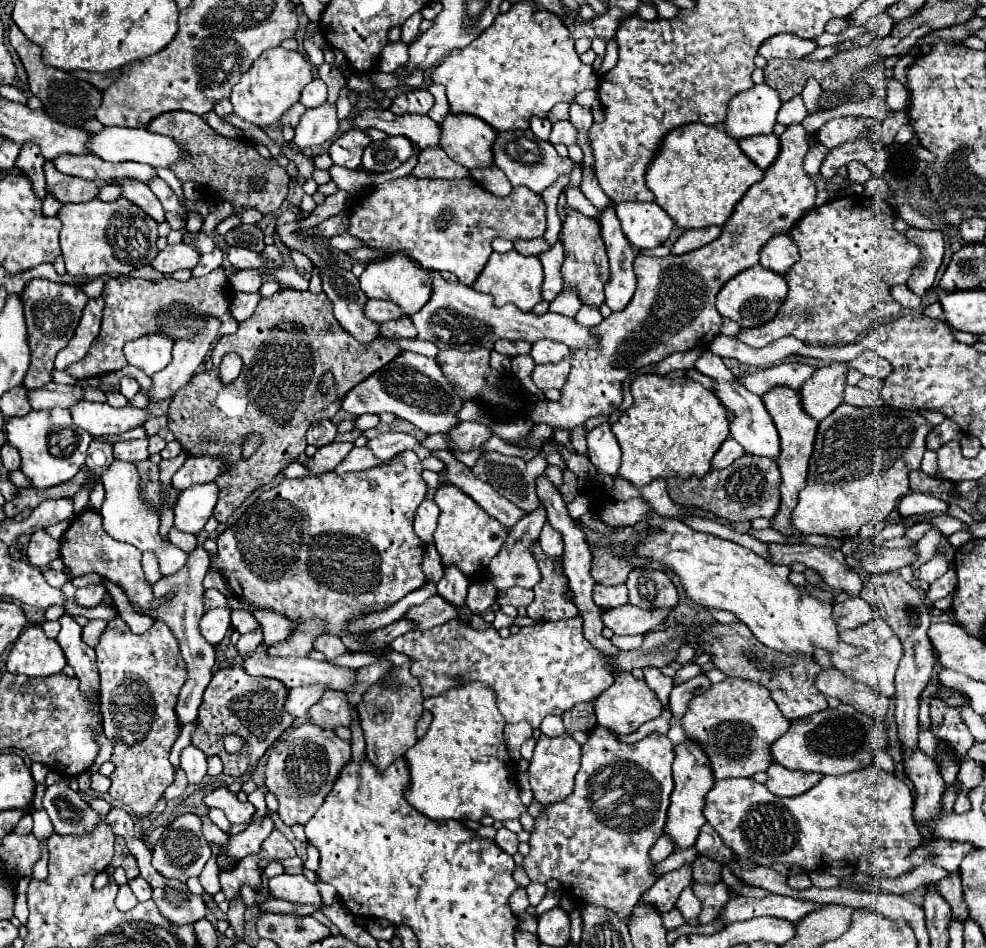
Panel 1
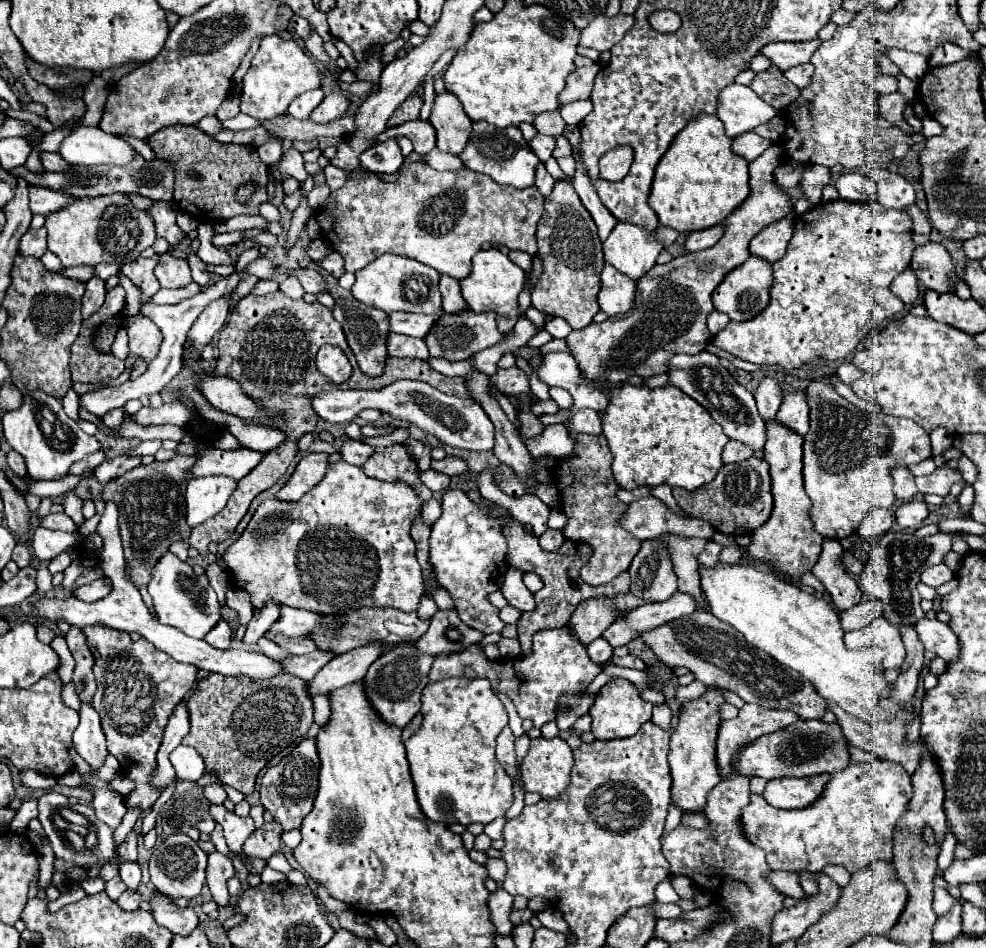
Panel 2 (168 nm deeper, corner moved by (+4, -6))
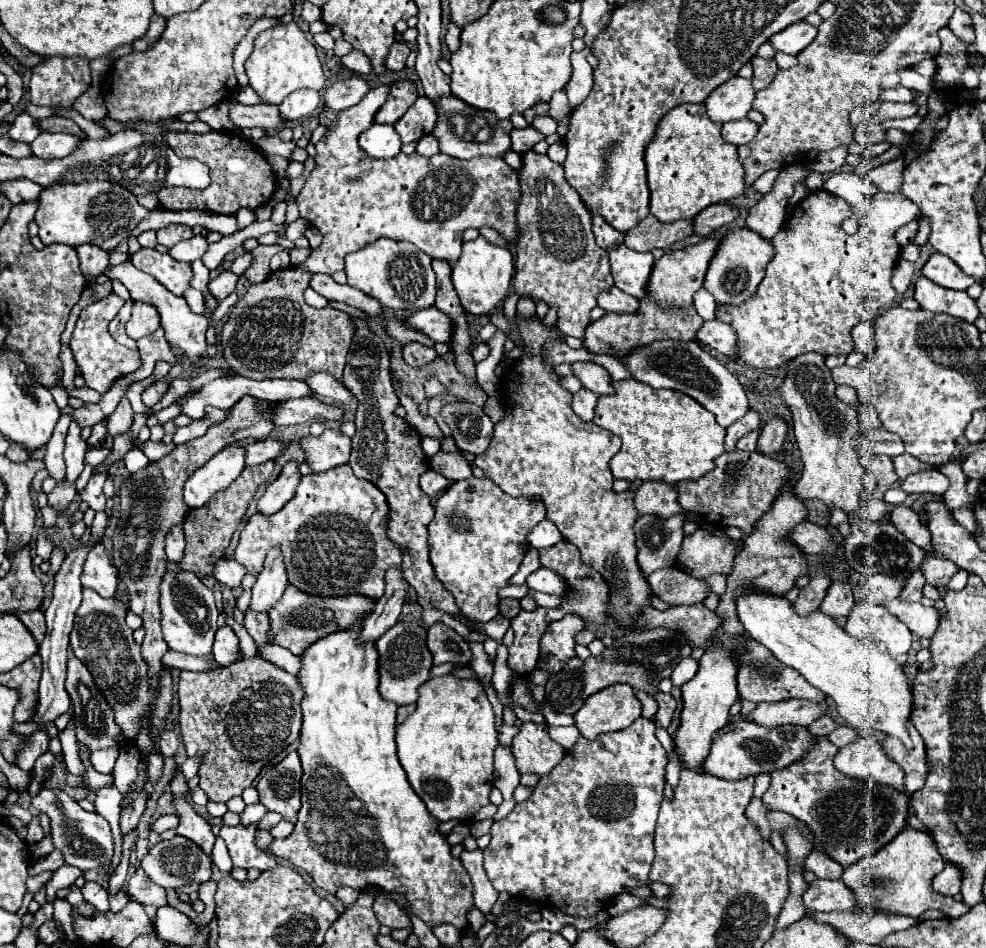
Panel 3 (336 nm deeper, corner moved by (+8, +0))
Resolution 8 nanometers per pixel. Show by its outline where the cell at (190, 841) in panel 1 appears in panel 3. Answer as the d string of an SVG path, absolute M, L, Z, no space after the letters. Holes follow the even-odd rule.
M173 837L171 841L159 841L139 863L139 867L149 875L149 879L161 887L171 887L171 889L181 889L183 885L191 883L205 883L211 879L211 867L213 861L205 851L195 845L191 839L185 837Z

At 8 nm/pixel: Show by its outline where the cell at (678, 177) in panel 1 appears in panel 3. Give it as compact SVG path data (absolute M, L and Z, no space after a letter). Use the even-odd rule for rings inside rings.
M703 103L679 105L659 121L655 139L645 151L645 167L651 193L649 211L663 223L695 219L705 207L739 197L747 187L737 147L723 141L721 123L707 117Z

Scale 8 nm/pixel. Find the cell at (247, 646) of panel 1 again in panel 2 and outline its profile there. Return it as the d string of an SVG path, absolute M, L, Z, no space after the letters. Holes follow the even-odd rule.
M267 601L267 605L257 609L253 619L249 621L243 643L245 645L255 645L263 637L263 633L277 621L277 617L279 617L279 605L273 603L273 601Z

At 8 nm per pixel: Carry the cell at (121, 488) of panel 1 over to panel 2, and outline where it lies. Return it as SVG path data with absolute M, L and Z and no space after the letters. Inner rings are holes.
M167 551L155 563L155 569L151 569L149 595L153 597L153 605L159 621L181 629L189 637L203 639L219 621L219 601L207 577L195 575L191 565L185 561L179 561L179 557L175 557L171 551Z

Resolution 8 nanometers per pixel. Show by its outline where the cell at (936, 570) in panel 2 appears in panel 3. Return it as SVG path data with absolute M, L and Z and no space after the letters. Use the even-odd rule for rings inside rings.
M927 559L923 565L923 575L927 579L929 585L937 587L937 589L943 589L947 587L949 579L959 571L959 567L947 559Z

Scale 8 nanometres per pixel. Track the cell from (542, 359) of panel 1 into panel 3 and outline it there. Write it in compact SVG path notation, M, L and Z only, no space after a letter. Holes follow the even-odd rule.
M593 361L573 363L573 375L577 375L581 379L585 389L591 389L597 395L611 395L613 393L609 371Z

